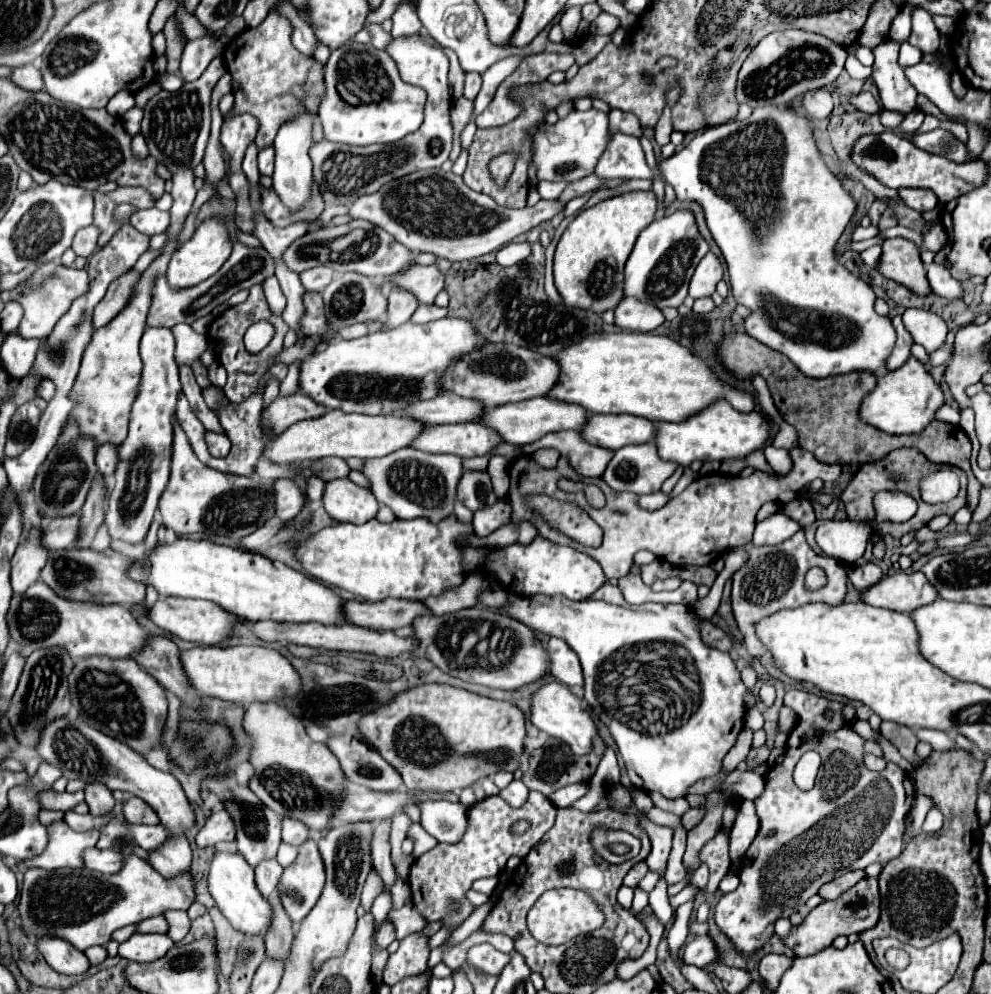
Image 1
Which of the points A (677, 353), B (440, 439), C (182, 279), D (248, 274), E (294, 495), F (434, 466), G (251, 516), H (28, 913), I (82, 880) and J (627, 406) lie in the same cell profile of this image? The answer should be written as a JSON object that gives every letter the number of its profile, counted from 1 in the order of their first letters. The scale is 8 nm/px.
{"A":1,"B":2,"C":3,"D":4,"E":5,"F":6,"G":7,"H":8,"I":8,"J":1}

